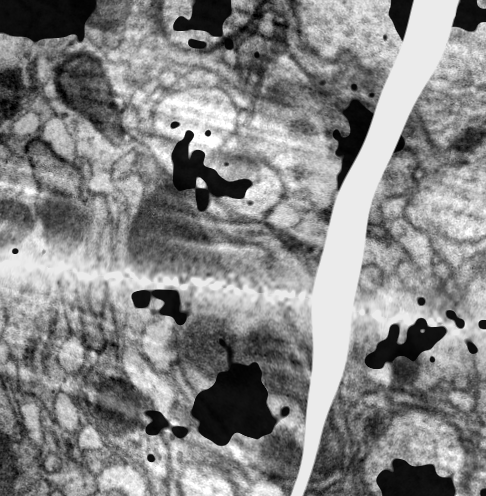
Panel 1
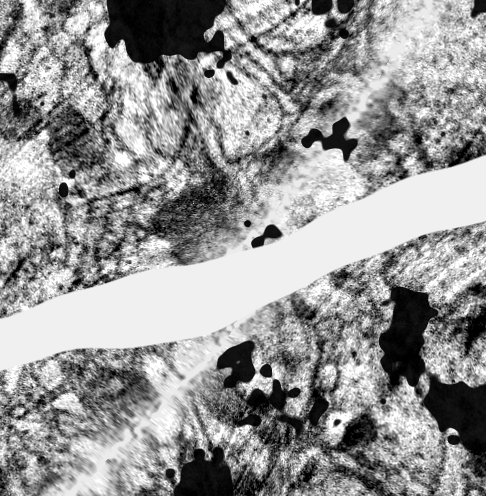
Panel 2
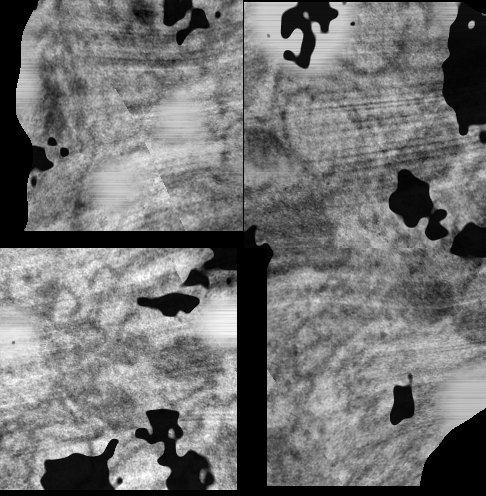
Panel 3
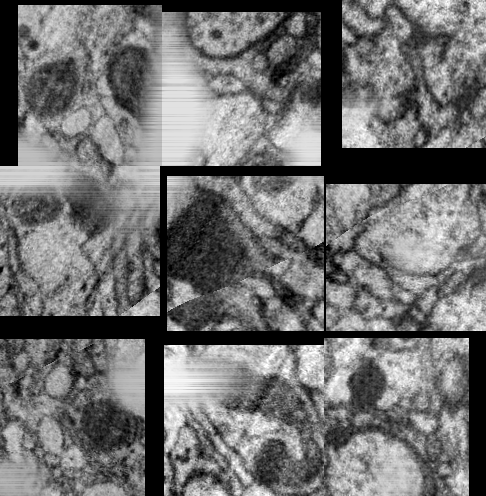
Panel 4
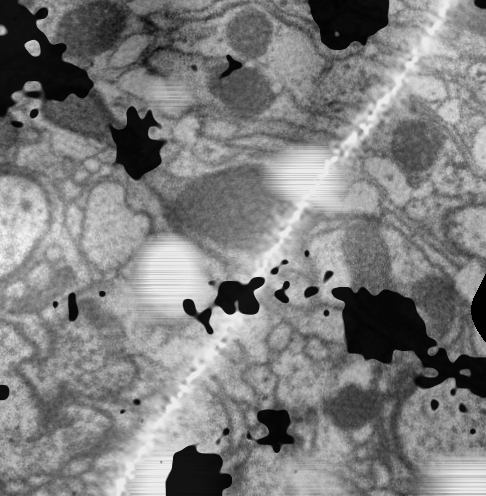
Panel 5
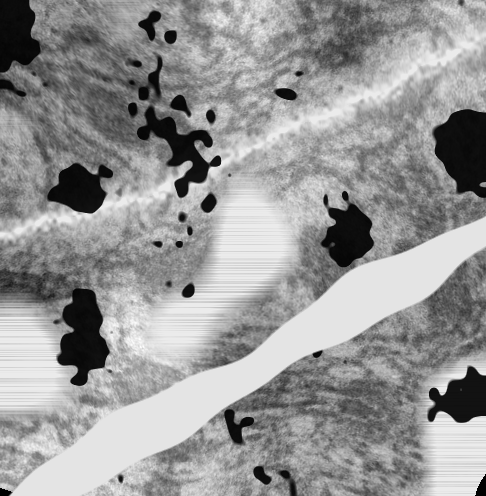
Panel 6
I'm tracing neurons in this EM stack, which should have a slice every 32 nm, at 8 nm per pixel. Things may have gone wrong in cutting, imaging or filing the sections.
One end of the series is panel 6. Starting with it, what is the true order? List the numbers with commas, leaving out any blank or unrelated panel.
6, 3, 2, 1, 4, 5

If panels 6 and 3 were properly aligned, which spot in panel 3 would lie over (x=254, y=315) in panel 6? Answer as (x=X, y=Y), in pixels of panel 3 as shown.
(x=295, y=283)

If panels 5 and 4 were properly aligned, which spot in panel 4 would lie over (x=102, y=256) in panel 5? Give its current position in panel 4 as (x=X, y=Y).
(x=254, y=115)

